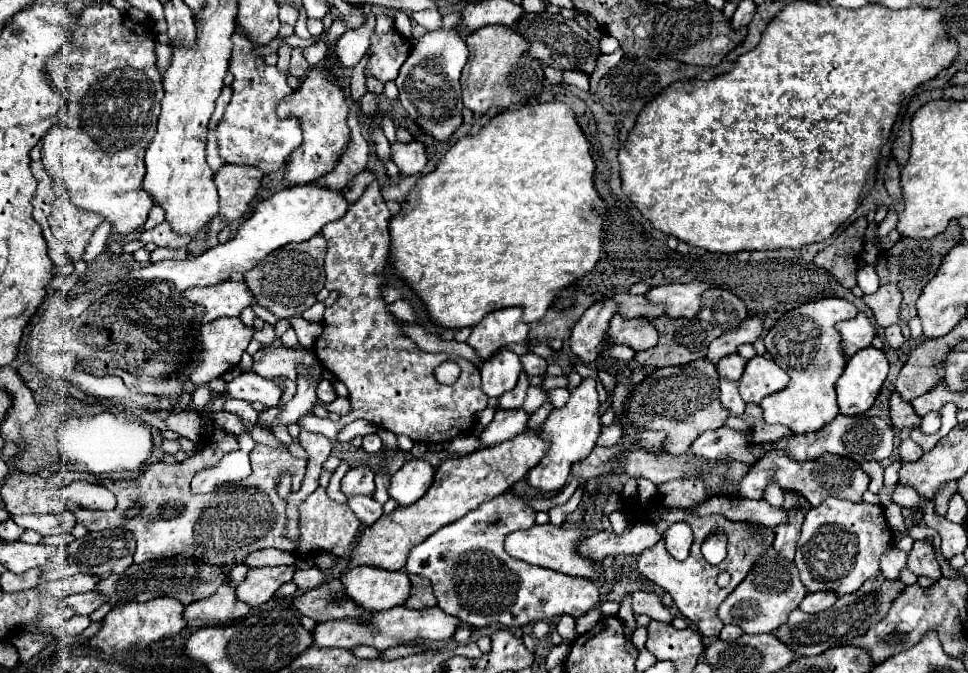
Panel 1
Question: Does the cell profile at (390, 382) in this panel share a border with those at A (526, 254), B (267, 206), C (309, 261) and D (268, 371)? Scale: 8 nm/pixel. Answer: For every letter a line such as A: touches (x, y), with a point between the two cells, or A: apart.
A: touches (390, 243)
B: touches (334, 219)
C: touches (324, 257)
D: touches (314, 355)

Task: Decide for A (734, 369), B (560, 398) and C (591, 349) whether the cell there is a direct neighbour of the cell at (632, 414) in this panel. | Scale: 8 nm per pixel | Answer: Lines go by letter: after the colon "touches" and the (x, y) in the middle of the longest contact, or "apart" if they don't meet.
A: touches (717, 372)
B: apart
C: apart

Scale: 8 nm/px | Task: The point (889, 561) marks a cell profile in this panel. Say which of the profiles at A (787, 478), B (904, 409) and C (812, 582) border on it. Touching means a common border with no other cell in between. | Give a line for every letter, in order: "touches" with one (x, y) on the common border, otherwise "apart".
A: apart
B: apart
C: touches (880, 557)

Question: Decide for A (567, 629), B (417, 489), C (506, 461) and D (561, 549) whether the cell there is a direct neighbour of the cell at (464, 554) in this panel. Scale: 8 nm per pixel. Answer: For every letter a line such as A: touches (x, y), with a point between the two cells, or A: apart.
A: touches (566, 613)
B: apart
C: touches (450, 523)
D: touches (539, 565)

